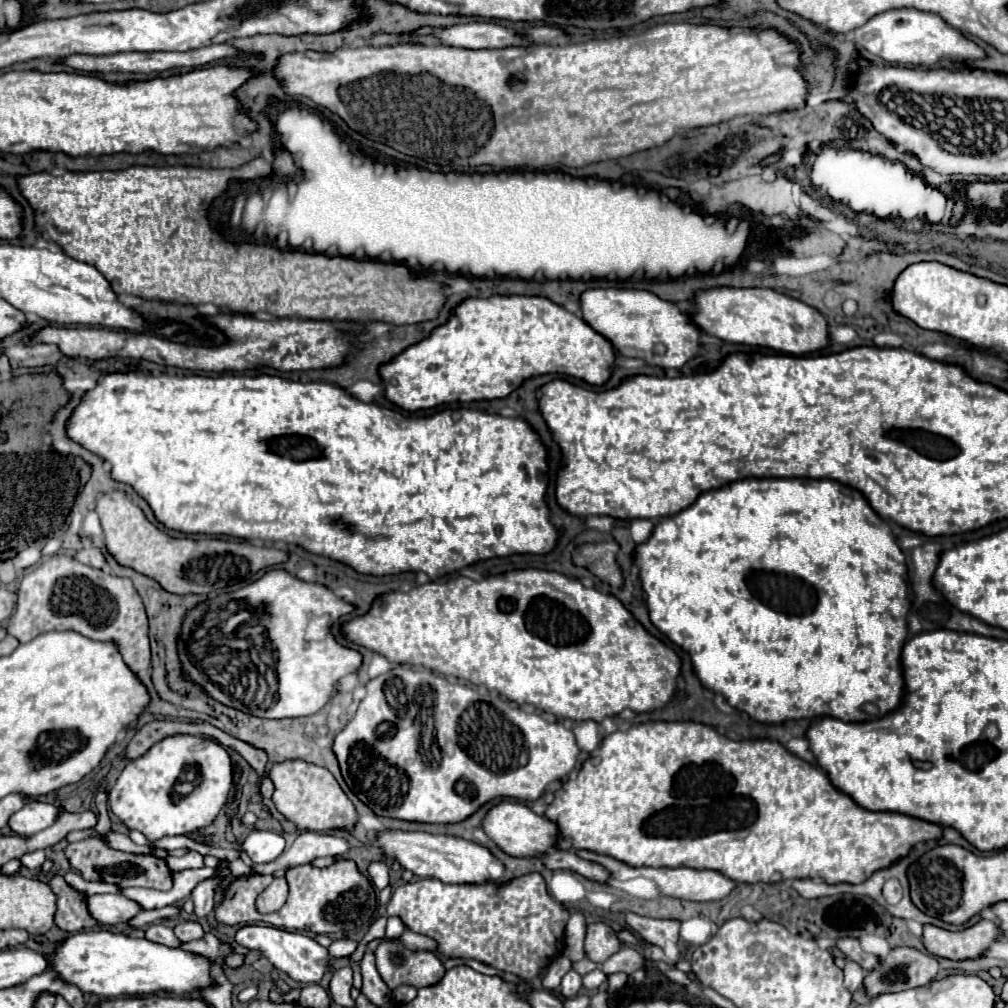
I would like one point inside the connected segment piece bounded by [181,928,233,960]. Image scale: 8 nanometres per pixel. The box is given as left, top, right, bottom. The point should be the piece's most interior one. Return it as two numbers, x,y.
209,946

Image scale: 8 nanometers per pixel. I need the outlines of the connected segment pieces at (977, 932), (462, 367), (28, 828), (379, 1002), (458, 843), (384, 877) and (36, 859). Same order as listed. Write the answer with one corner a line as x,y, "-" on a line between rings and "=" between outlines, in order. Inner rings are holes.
979,920
973,926
949,932
931,924
923,926
923,944
929,954
949,958
949,960
965,960
981,956
987,946
999,936
999,926
989,920
=
489,296
467,298
457,304
447,322
433,328
425,340
407,346
401,354
379,366
383,396
403,410
417,412
449,402
475,402
505,398
523,380
539,374
567,374
587,384
601,386
615,368
615,350
583,318
539,296
=
27,802
17,814
11,816
9,826
15,834
29,838
49,828
61,814
63,810
59,806
53,806
47,802
=
369,950
361,958
361,976
363,976
363,994
375,1006
383,1006
387,998
387,984
381,980
377,972
377,964
373,964
373,952
=
385,830
379,832
373,846
377,846
383,858
397,860
401,868
411,870
419,878
439,878
449,884
477,884
489,880
487,864
495,858
493,854
473,842
463,838
443,836
443,834
427,834
427,832
403,832
403,830
=
383,860
371,862
368,874
376,889
382,890
389,885
389,867
=
43,850
27,852
25,856
21,856
21,858
19,858
19,862
21,862
21,866
25,866
25,868
37,870
37,868
41,868
41,866
43,866
43,862
45,862
45,852
43,852

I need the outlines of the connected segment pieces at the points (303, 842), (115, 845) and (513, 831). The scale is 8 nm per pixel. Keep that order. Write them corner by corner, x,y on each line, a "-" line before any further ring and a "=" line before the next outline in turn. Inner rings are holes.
301,832
299,838
295,838
295,842
291,844
291,848
287,848
281,854
281,858
277,858
271,864
253,864
251,870
259,874
273,874
289,866
309,864
315,858
341,856
347,850
349,850
349,844
341,836
331,836
331,834
321,834
321,832
=
109,832
105,836
99,836
101,840
105,840
113,850
121,850
121,852
129,852
129,854
149,854
151,848
147,846
137,846
131,842
131,838
127,834
119,834
119,832
=
507,800
495,804
485,814
481,828
497,844
497,848
501,848
509,856
521,856
521,858
533,856
533,854
543,854
559,838
559,830
551,820
547,820
545,816
533,814
527,806
523,806
519,802
507,802

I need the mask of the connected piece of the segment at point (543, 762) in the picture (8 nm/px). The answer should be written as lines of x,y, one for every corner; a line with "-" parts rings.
397,666
389,670
387,674
381,674
365,684
365,698
361,700
355,716
351,722
335,736
333,740
333,754
337,756
343,780
351,788
351,792
367,804
375,814
387,816
387,818
399,818
409,822
431,822
431,824
453,824
461,822
467,816
471,816
477,808
481,808
485,802
493,798
517,798
517,800
537,800
547,784
561,780
577,766
577,754
579,746
575,742
575,736
571,730
567,730
559,722
547,722
535,712
523,712
521,708
511,708
501,698
493,698
493,694
481,694
465,684
459,682
447,682
445,676
433,674
431,670
413,670
405,666

